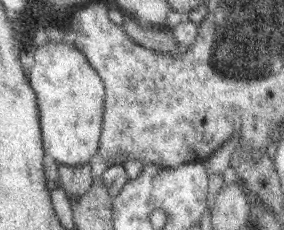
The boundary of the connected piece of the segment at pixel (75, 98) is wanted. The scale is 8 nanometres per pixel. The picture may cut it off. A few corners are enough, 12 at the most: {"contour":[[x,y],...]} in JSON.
{"contour":[[66,39],[36,47],[45,155],[98,151],[105,87]]}

